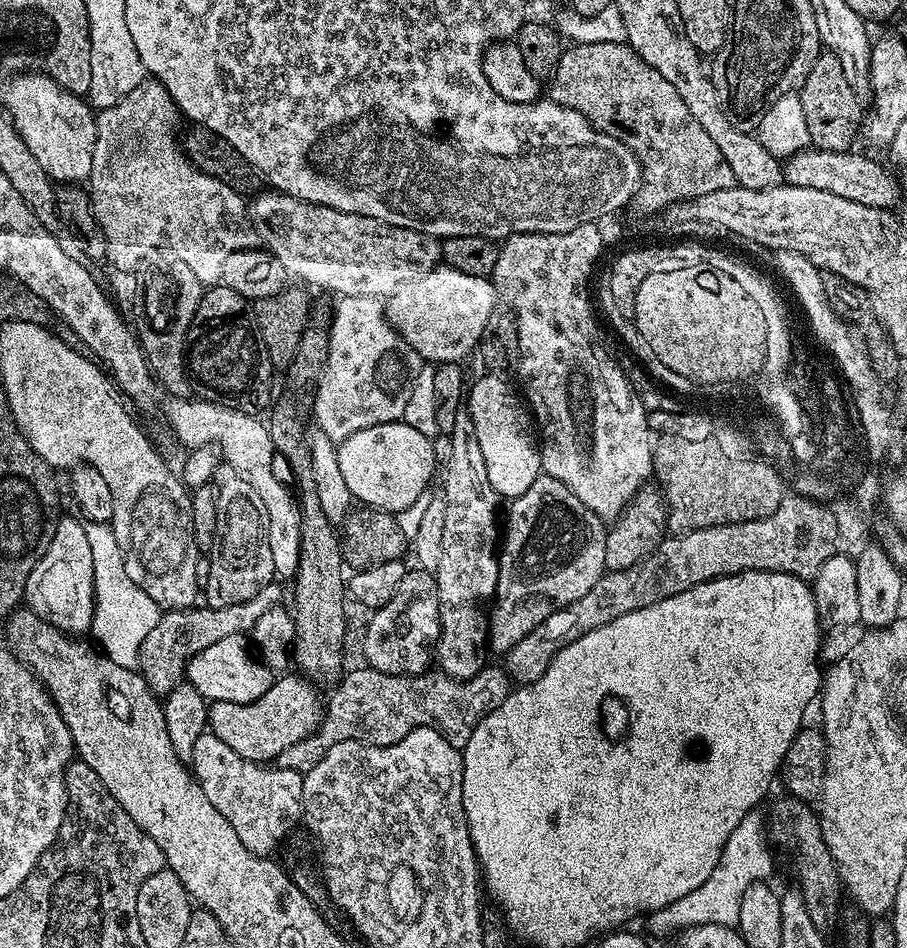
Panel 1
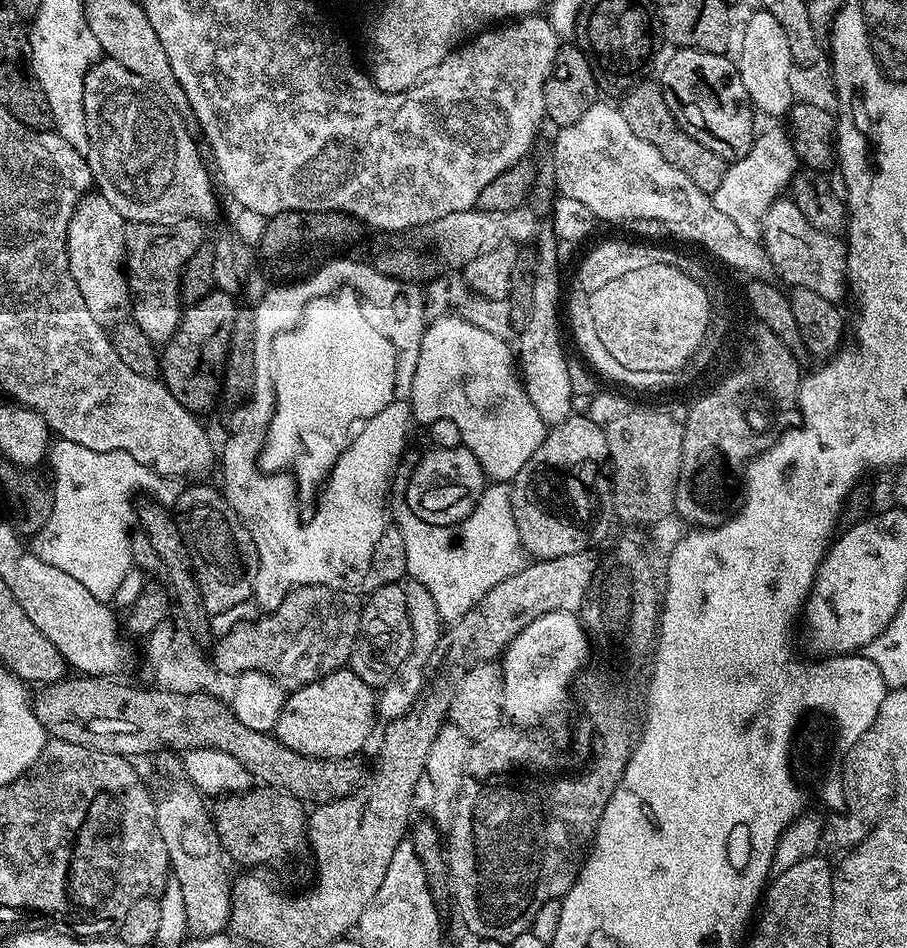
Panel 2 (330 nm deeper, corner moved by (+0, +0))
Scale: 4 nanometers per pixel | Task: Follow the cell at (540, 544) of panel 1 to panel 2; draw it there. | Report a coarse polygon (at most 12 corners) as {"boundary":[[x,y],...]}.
{"boundary":[[571,415],[510,481],[536,560],[614,525],[604,428]]}

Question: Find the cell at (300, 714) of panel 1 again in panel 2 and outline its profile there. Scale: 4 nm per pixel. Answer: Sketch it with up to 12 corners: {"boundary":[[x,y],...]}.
{"boundary":[[351,667],[287,693],[274,729],[290,750],[356,756],[378,696]]}

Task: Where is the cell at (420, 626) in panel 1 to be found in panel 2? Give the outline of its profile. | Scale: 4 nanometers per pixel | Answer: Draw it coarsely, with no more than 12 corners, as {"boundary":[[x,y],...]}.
{"boundary":[[403,583],[367,593],[350,667],[373,690],[412,649]]}

